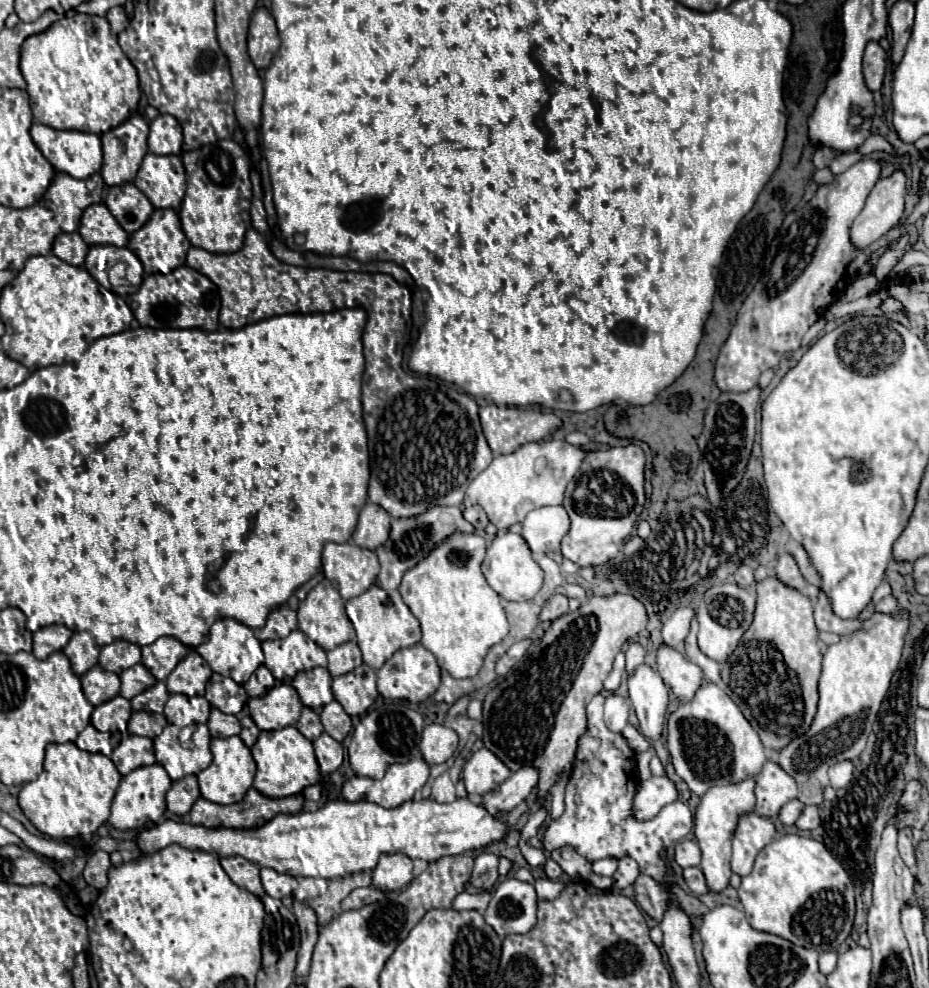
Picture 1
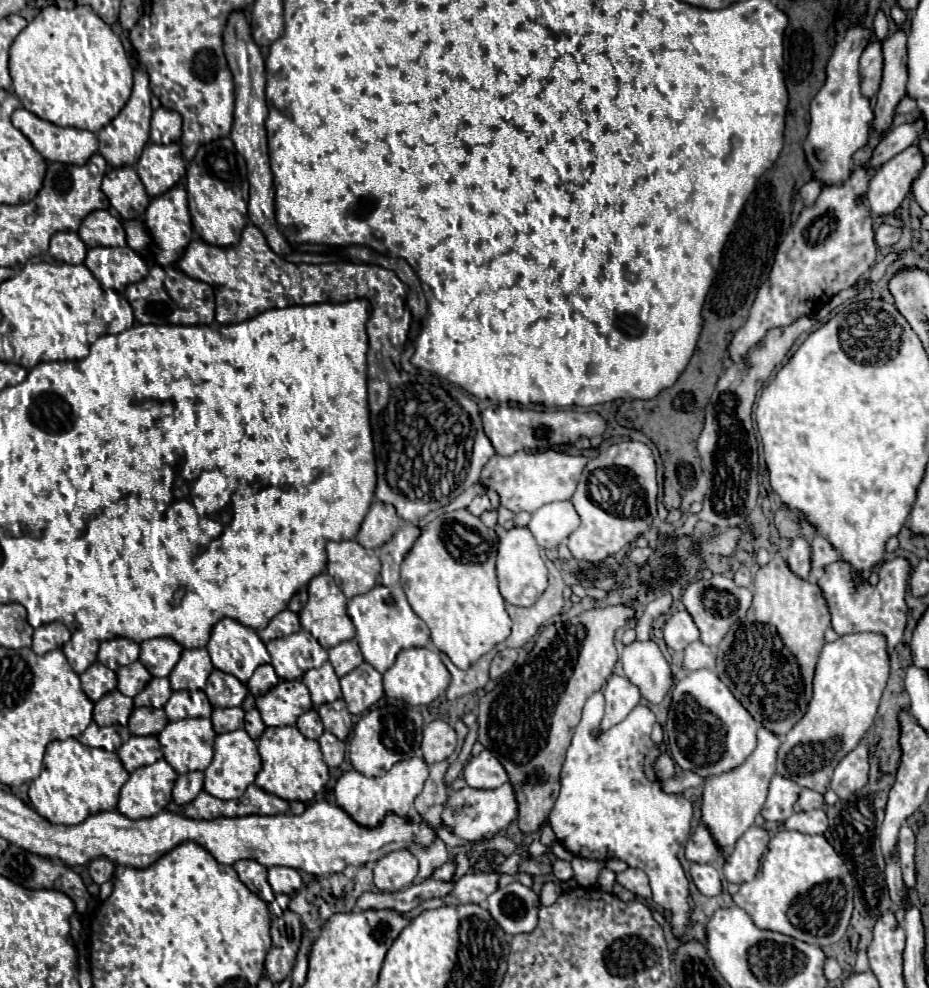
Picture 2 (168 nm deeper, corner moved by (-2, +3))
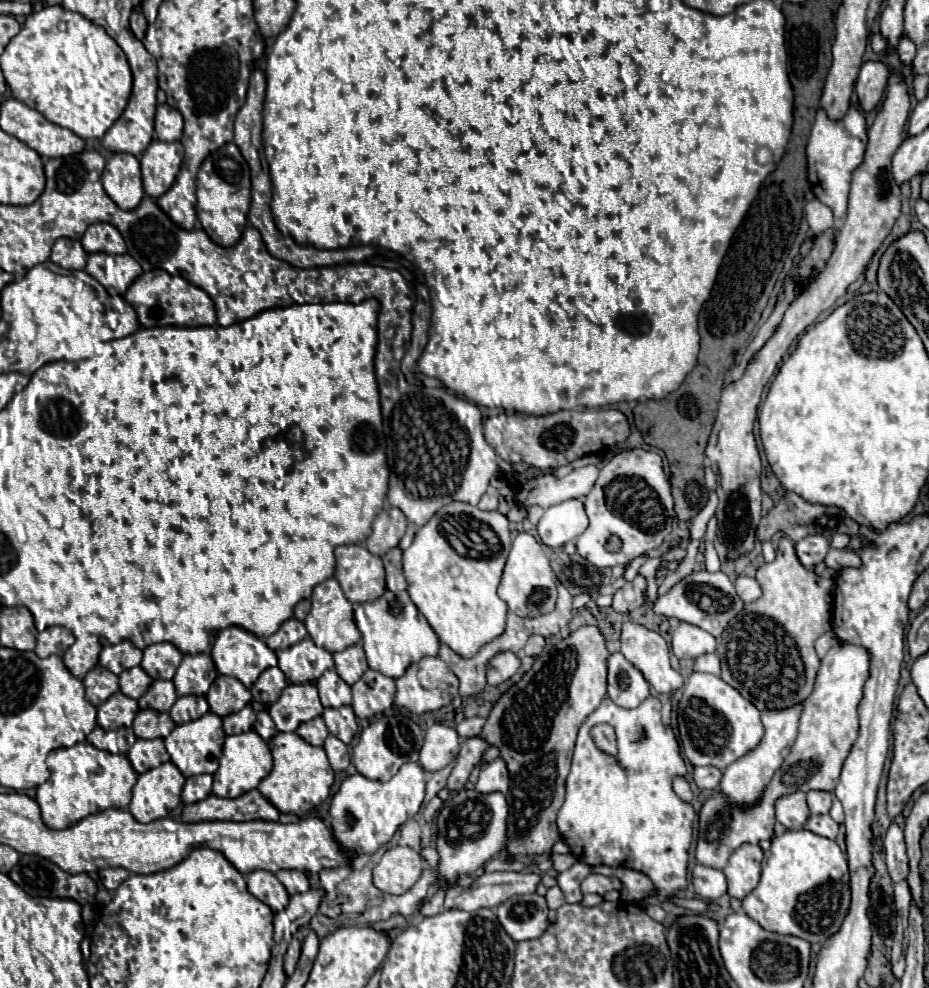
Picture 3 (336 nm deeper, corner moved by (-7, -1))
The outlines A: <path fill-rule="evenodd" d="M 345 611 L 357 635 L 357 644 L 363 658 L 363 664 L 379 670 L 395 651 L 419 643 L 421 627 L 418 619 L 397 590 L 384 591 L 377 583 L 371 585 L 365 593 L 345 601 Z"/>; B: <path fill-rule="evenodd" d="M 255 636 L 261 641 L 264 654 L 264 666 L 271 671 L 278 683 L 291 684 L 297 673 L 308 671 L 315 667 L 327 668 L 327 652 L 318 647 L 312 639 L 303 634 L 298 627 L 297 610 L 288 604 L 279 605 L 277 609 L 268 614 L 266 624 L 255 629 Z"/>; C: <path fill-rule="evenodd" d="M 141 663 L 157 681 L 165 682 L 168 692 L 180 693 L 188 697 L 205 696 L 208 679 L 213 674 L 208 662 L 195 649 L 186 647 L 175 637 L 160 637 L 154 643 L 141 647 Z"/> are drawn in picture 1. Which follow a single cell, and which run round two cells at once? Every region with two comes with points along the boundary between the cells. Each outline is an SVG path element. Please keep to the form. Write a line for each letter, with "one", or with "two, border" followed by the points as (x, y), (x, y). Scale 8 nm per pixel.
A: one
B: two, border (298, 628), (295, 628), (283, 637), (267, 639), (261, 642)
C: two, border (191, 650), (175, 665), (165, 678), (165, 681)

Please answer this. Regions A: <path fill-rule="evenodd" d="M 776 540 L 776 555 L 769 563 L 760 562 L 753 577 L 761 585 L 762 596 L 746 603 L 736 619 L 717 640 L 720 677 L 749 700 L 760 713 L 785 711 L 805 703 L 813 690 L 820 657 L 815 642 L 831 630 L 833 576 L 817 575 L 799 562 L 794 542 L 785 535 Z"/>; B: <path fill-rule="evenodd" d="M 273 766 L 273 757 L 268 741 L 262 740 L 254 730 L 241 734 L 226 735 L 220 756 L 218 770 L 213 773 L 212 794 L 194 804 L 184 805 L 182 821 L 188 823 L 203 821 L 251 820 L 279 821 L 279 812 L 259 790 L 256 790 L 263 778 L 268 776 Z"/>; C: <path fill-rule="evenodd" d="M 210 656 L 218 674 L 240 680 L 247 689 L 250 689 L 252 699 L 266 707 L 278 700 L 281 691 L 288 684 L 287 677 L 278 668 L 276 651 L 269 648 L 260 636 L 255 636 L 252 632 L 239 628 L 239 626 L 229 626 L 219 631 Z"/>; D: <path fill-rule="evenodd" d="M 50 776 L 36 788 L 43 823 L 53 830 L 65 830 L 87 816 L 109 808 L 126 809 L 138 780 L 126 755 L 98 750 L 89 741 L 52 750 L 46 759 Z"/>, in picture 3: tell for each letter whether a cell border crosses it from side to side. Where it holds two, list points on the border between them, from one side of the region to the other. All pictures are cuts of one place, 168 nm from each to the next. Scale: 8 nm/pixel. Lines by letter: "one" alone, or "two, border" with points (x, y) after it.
A: one
B: two, border (255, 789), (249, 789), (241, 795), (232, 798), (220, 797), (212, 793)
C: two, border (277, 667), (267, 667), (250, 688)
D: one

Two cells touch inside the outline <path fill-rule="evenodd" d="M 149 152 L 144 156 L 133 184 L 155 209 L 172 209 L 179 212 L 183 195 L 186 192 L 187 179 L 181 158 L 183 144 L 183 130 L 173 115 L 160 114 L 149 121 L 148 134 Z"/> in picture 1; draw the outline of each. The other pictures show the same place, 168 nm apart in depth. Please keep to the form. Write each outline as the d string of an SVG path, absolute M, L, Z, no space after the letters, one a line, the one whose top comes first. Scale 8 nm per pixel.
M160 114L149 121L149 152L156 155L182 154L183 130L173 115Z
M148 152L140 164L133 184L146 195L155 209L179 212L187 186L181 156Z

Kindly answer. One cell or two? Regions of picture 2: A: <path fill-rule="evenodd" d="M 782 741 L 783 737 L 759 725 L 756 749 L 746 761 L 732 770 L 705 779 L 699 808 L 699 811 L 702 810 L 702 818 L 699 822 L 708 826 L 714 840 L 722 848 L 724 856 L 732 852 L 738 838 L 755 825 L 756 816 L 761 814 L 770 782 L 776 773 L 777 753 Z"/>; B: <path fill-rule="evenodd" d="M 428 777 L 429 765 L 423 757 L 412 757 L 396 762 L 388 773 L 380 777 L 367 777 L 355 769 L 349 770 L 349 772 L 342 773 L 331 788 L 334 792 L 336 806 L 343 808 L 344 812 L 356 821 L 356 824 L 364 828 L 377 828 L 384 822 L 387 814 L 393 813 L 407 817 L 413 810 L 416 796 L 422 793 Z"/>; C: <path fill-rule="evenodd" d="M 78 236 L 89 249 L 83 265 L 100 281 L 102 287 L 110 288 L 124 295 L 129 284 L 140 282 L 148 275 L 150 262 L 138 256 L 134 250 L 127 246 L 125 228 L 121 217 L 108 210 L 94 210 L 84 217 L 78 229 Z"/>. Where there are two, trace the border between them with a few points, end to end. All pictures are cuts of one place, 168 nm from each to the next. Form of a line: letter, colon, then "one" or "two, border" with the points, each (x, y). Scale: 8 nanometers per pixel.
A: one
B: one
C: two, border (126, 246), (96, 245), (88, 248)

